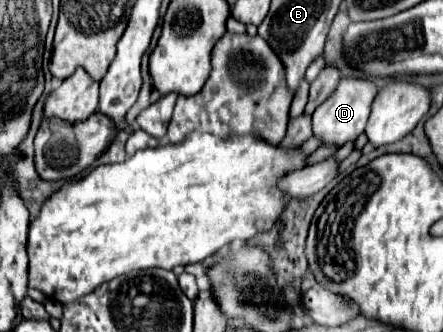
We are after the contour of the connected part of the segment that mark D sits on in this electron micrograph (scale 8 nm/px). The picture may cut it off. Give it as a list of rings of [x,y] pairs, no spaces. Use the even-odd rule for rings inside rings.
[[[341,78],[335,92],[313,112],[313,134],[319,136],[325,144],[337,144],[337,146],[343,146],[347,140],[355,140],[365,130],[375,96],[377,96],[375,82]]]

